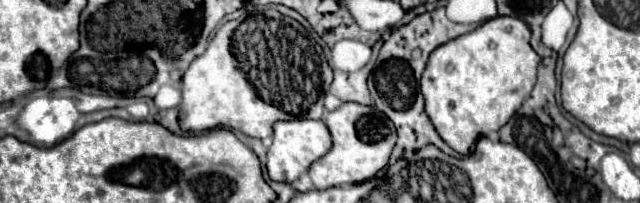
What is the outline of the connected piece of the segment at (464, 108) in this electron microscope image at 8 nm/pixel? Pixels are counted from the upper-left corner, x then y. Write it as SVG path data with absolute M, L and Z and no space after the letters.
M495 16L481 24L479 28L445 42L443 46L435 48L427 60L423 78L421 78L421 94L425 98L425 112L435 126L437 134L443 142L453 148L457 154L469 154L469 148L477 142L479 136L499 130L505 126L513 114L523 104L523 98L535 86L535 74L541 58L529 44L531 30L529 26L513 16Z

